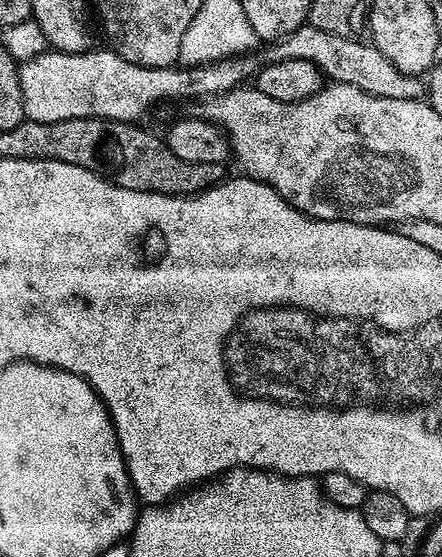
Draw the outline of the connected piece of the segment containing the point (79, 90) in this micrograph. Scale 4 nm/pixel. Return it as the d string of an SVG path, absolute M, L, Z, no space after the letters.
M307 23L296 31L292 31L280 41L263 44L254 52L244 53L240 57L213 61L211 65L153 69L136 63L128 63L128 59L124 59L109 47L103 47L103 49L94 47L85 53L47 51L21 62L18 66L22 111L25 120L39 121L40 123L56 123L64 119L80 119L81 117L104 117L107 121L138 123L143 120L141 117L153 105L158 105L161 101L182 101L185 97L205 99L227 93L245 86L249 82L246 80L249 77L251 80L261 66L280 63L284 59L308 59L322 72L323 78L340 85L360 87L360 91L368 91L372 95L380 95L384 99L412 99L417 101L424 93L424 81L421 76L400 71L369 40L357 41L356 39L344 39L340 35L328 35L328 31L320 31L320 27L312 27Z

